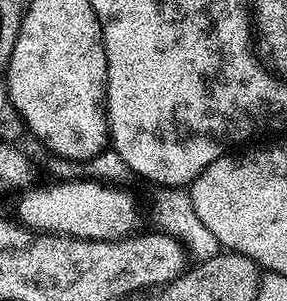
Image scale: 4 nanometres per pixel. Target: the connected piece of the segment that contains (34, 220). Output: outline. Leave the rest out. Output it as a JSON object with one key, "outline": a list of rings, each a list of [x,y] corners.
{"outline":[[[89,179],[55,183],[53,187],[28,190],[22,196],[18,222],[34,231],[49,231],[82,239],[121,239],[136,230],[135,203],[127,192],[115,188],[118,186]]]}

